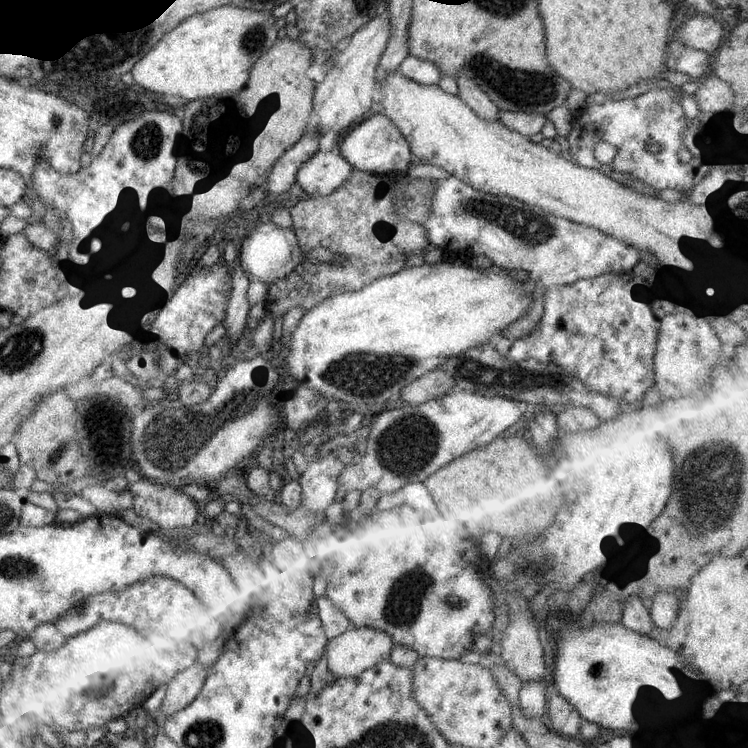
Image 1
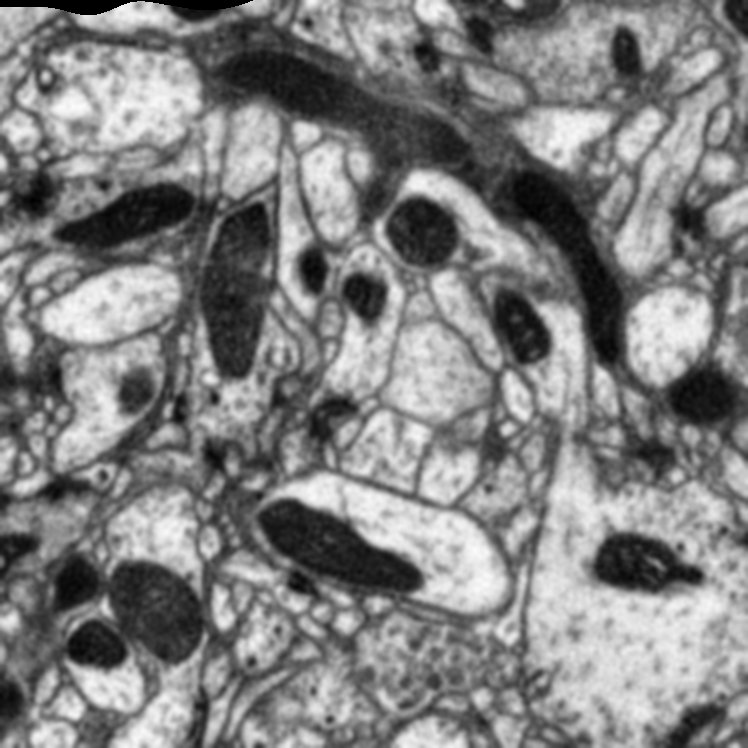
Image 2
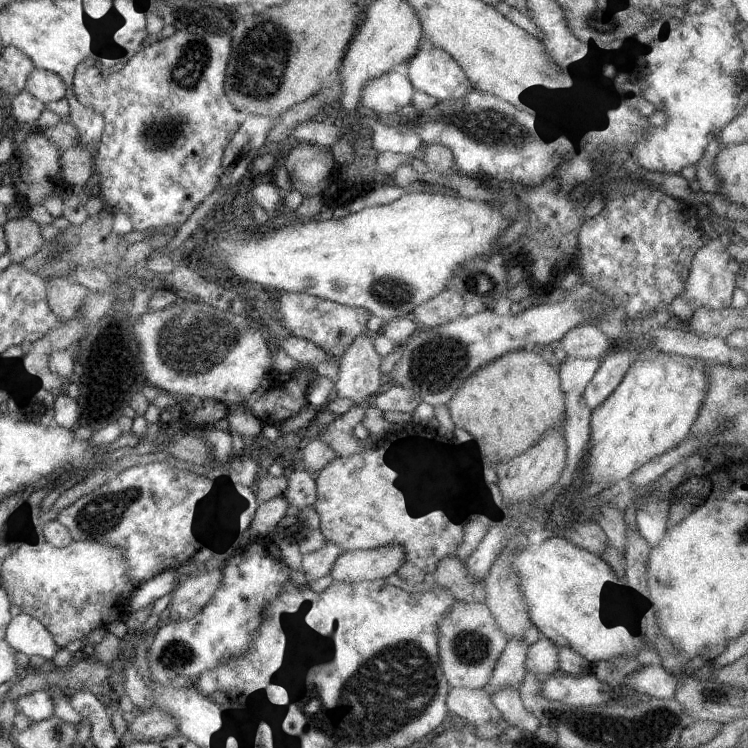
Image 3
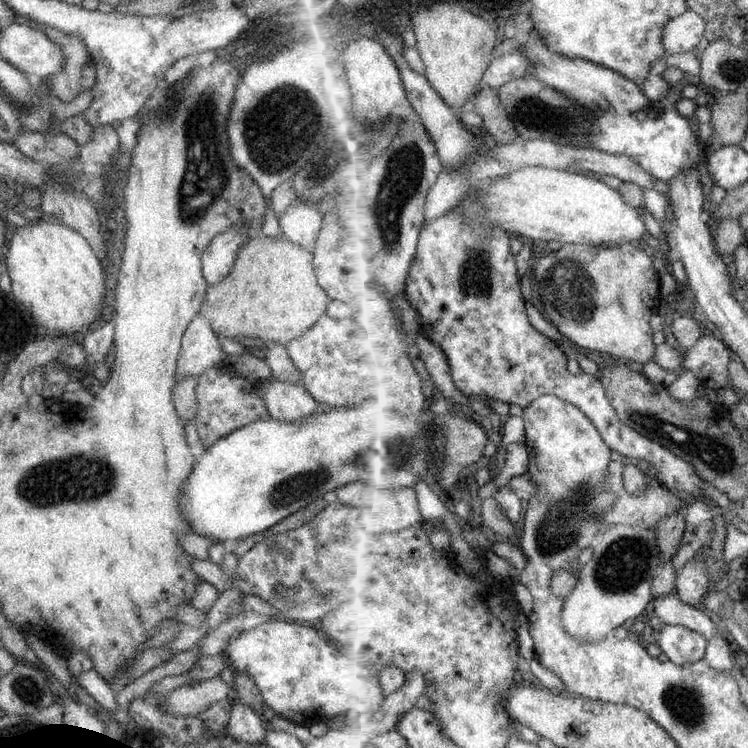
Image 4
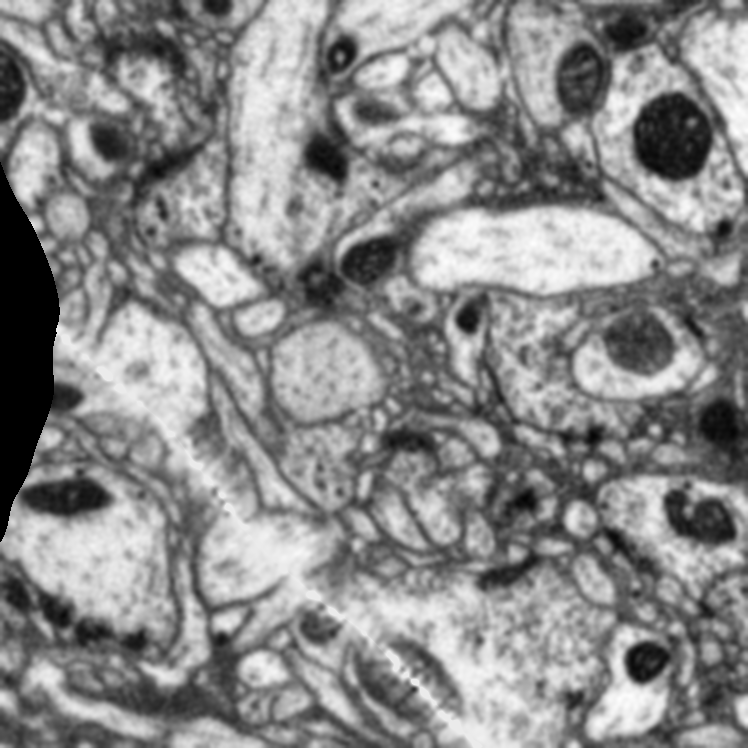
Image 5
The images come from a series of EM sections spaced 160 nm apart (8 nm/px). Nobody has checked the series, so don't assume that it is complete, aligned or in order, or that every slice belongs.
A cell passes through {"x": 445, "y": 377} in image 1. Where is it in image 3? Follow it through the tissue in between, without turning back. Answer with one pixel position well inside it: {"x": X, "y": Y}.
{"x": 447, "y": 307}

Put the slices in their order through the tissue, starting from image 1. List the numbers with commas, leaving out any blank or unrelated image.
1, 3, 5, 4, 2

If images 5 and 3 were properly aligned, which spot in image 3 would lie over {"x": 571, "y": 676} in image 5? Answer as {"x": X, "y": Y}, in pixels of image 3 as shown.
{"x": 232, "y": 675}

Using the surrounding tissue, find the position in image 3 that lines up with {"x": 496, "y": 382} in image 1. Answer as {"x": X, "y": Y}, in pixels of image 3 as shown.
{"x": 530, "y": 308}

